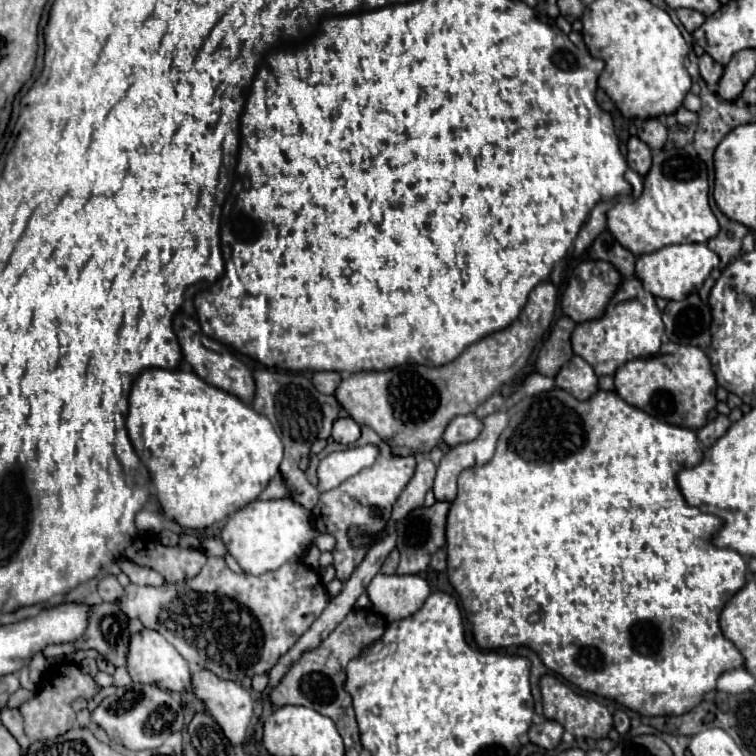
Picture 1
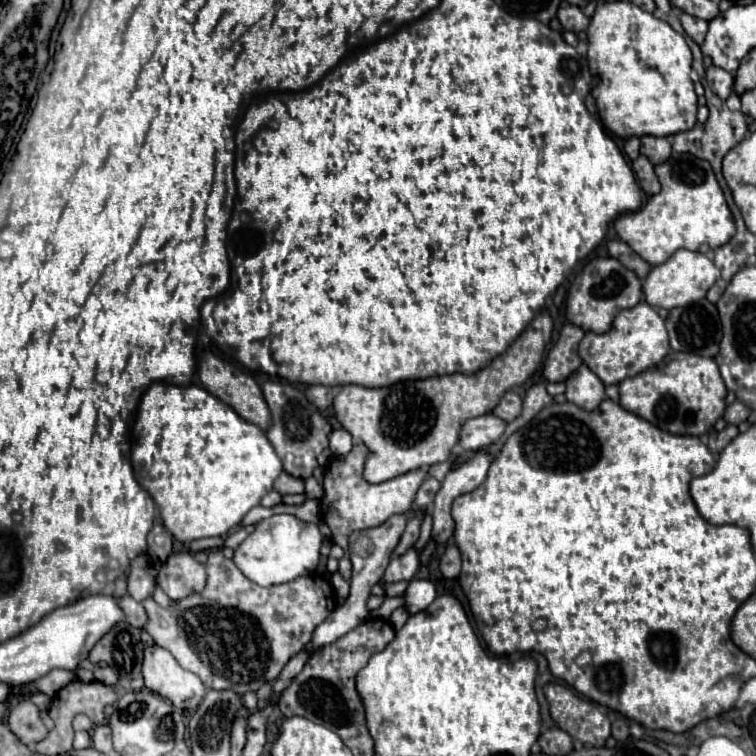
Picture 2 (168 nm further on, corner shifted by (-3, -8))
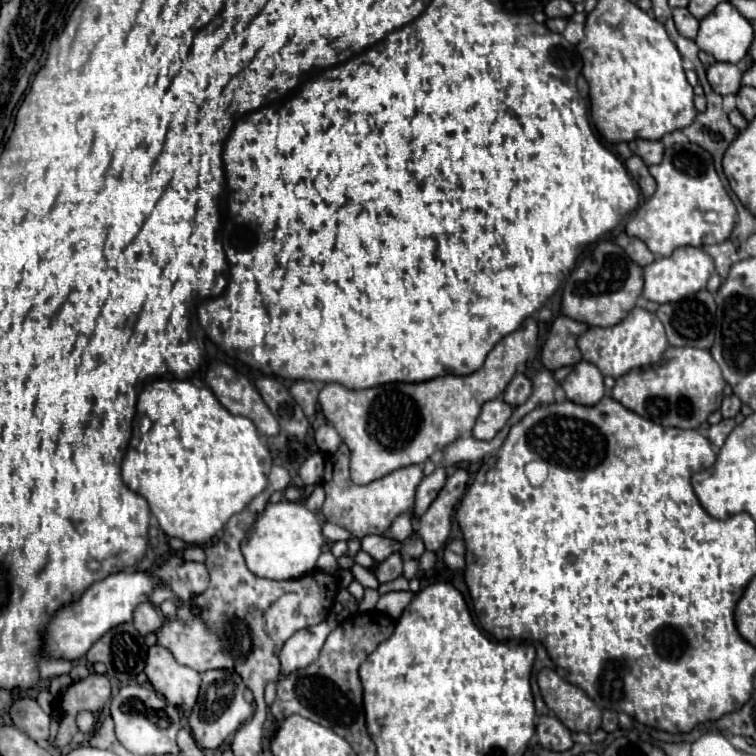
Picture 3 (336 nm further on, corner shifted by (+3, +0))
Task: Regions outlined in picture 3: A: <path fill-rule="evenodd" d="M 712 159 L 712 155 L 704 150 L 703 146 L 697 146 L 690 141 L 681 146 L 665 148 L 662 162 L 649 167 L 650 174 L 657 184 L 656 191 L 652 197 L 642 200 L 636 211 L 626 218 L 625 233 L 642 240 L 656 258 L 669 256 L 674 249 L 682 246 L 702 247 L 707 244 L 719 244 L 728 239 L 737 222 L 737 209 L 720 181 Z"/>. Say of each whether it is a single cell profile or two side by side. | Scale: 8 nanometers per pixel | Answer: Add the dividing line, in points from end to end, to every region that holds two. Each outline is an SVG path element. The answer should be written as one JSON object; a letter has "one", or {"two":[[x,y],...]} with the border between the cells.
{"A":"one"}

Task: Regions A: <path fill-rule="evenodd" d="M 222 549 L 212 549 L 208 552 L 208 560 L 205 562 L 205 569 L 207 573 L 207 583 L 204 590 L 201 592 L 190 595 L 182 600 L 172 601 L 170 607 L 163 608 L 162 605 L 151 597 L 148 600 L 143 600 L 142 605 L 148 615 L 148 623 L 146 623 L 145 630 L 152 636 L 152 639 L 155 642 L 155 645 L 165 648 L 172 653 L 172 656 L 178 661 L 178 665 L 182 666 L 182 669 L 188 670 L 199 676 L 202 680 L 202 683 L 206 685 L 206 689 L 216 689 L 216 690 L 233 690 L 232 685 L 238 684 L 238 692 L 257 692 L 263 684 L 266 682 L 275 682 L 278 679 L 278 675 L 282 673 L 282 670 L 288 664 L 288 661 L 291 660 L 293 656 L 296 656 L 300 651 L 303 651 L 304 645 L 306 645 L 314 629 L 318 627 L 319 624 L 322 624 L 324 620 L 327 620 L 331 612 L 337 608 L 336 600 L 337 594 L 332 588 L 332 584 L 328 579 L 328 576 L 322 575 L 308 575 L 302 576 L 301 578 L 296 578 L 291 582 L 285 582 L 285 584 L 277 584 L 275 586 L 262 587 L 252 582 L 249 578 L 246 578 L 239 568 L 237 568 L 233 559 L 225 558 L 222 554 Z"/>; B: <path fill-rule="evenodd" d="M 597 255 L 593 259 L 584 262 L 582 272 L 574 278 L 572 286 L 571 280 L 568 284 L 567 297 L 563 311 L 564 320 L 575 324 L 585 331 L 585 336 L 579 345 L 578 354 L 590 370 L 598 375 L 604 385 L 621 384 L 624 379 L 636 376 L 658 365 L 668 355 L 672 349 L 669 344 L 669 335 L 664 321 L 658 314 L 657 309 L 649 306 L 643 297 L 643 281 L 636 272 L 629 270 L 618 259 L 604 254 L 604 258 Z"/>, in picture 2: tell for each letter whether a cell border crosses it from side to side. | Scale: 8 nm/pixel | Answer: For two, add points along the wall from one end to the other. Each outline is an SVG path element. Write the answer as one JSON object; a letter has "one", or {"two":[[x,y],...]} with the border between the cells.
{"A":"one","B":{"two":[[643,300],[632,307],[622,309],[613,319],[610,328],[605,332],[585,331]]}}

